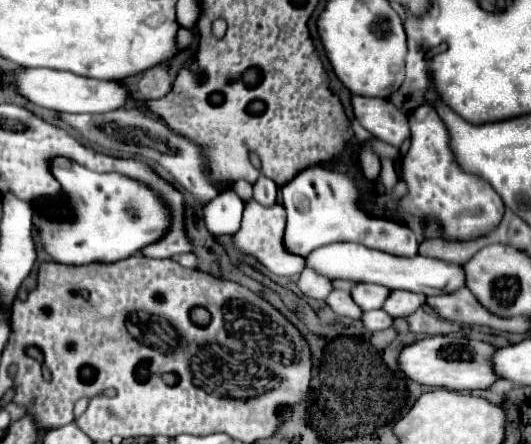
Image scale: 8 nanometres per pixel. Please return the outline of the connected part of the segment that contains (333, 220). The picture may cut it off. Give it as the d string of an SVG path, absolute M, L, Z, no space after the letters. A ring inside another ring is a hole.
M312 165L298 173L292 181L282 185L280 191L282 203L288 211L284 243L292 253L300 253L302 257L306 257L314 249L338 241L352 241L370 249L380 249L404 257L414 257L418 253L416 235L408 225L388 221L384 217L374 217L362 209L360 187L350 175Z

